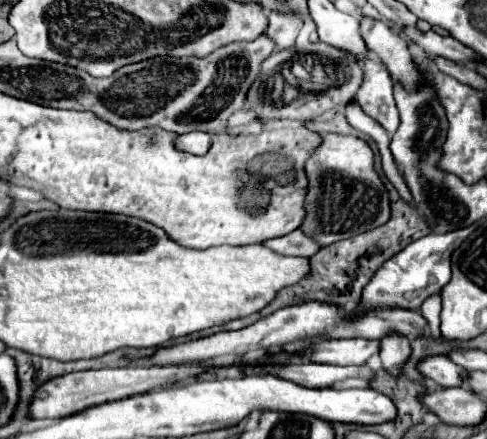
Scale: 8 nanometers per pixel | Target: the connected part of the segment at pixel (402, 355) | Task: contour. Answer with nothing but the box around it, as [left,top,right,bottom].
[380,336,410,376]

